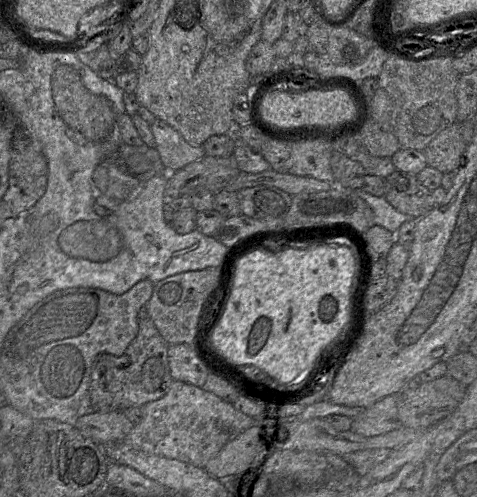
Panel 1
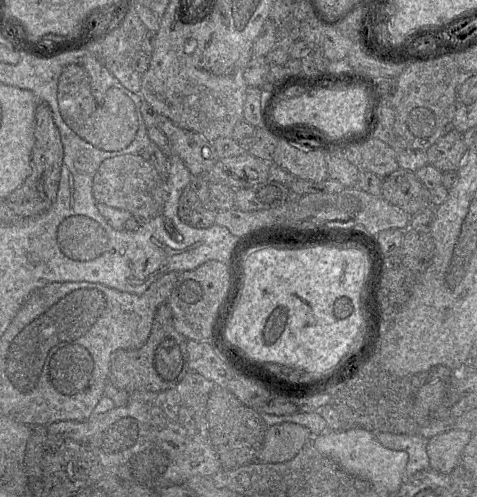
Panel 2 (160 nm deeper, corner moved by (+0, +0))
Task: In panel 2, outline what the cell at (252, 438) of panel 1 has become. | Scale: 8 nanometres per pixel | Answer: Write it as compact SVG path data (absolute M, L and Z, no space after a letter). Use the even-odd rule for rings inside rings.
M296 423L269 426L256 461L282 463L291 460L312 441L312 437L308 428Z

